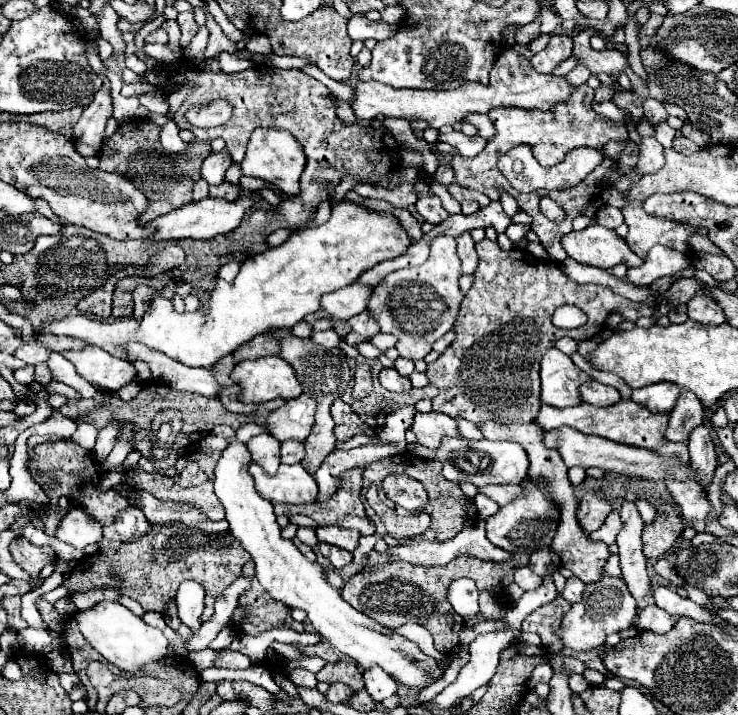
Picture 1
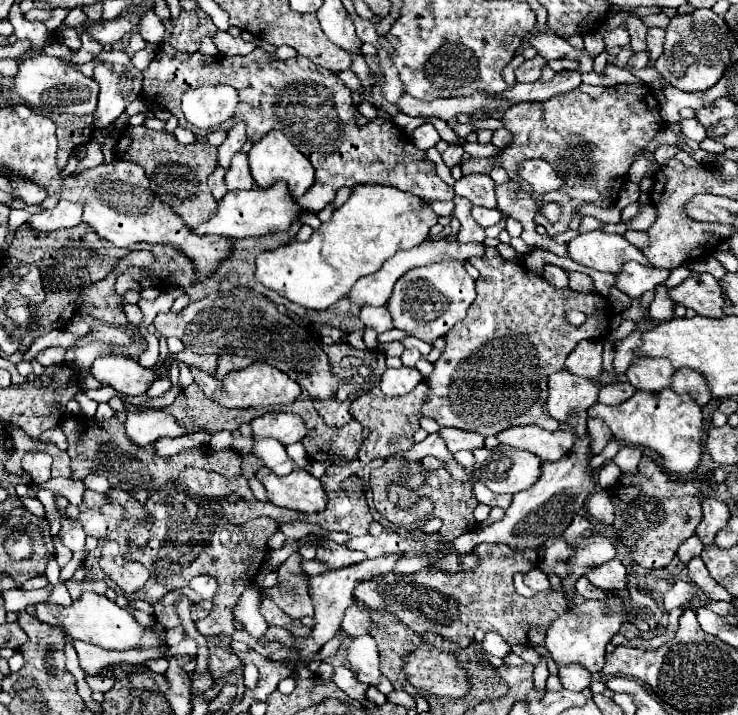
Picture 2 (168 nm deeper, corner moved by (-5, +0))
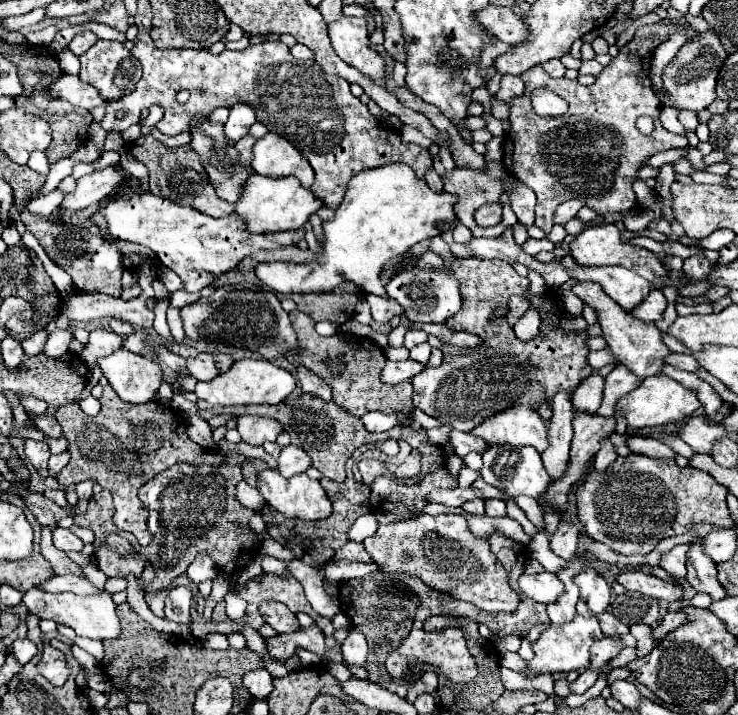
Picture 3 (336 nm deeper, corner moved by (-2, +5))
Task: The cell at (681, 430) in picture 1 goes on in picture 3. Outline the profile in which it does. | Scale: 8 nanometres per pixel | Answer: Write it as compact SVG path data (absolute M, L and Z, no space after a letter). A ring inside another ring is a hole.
M669 354L665 362L671 364L671 366L675 366L675 368L679 368L679 370L687 370L687 372L701 370L699 362L691 354Z

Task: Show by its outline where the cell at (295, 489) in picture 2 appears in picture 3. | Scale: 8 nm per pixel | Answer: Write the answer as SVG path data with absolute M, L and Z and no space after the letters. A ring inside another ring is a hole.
M267 468L267 470L259 472L257 488L263 494L263 498L267 500L267 504L285 516L301 518L301 520L321 520L331 514L331 502L329 502L325 490L321 488L319 480L311 480L307 474L297 474L289 480L289 478L283 478L277 470Z

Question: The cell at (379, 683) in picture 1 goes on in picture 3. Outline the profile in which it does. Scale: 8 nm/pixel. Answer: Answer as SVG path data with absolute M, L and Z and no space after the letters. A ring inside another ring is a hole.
M357 628L349 630L349 634L341 646L341 652L349 666L365 666L367 654L369 654L369 644L367 644L367 638L363 636L363 632L359 632Z

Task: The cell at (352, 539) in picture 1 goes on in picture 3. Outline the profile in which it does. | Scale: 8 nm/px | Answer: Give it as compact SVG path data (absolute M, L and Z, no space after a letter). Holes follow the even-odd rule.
M423 514L415 520L381 524L363 544L369 556L381 564L383 572L411 574L435 590L473 602L485 612L511 612L519 604L517 592L509 588L505 568L489 550L489 542L485 538L475 538L463 516ZM467 568L475 568L475 572Z

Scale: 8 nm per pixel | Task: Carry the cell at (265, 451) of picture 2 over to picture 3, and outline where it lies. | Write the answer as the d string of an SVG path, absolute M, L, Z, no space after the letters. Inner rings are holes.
M293 444L285 446L277 458L277 470L285 478L305 472L309 466L311 466L311 460L305 454L305 450L301 450L299 446L293 446Z

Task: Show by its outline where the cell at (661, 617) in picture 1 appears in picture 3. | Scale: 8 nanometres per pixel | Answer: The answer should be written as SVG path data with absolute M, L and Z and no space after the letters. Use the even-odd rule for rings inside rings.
M609 612L599 614L599 624L601 624L601 630L603 630L607 636L627 634L627 632L629 632L629 626L625 626L623 622L619 622L619 620L617 620L613 614L609 614Z

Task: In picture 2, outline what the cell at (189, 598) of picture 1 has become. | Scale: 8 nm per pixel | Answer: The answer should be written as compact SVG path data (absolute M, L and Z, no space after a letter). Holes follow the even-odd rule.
M198 575L198 577L194 577L194 579L190 581L190 589L194 589L196 593L200 593L204 599L214 597L216 587L218 587L218 585L216 585L216 579L210 577L210 575Z

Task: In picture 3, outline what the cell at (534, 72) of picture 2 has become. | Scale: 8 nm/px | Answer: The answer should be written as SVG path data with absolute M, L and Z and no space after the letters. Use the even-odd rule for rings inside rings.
M505 74L501 80L501 90L495 94L497 100L507 100L507 98L515 98L523 94L523 80L521 76L513 76L513 74Z

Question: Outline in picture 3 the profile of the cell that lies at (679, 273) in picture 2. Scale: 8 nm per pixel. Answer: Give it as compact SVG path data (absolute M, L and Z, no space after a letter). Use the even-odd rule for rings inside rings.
M651 290L651 294L639 306L635 306L633 310L627 310L627 314L635 316L635 318L639 318L643 322L645 320L653 322L653 320L661 318L665 306L667 306L667 298L663 296L663 292L661 290Z

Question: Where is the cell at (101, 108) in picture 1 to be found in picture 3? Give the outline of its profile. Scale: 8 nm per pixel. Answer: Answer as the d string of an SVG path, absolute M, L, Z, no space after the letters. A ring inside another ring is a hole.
M99 40L85 54L81 54L79 60L81 60L79 78L83 82L95 86L99 90L99 94L101 94L103 100L117 100L117 98L121 98L125 94L131 94L135 90L135 84L139 82L141 64L117 40Z

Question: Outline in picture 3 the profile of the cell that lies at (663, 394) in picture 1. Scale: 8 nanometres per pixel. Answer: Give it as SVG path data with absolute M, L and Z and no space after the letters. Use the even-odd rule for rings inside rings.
M577 282L573 286L573 292L589 306L593 306L599 314L599 324L603 330L603 336L607 338L609 348L615 352L617 360L621 364L625 364L635 376L639 378L649 378L649 376L657 376L661 374L663 366L665 366L665 356L669 354L661 332L651 324L651 322L641 322L633 316L627 316L625 310L621 310L621 306L617 306L617 302L613 302L603 290L601 286L593 284L593 282Z

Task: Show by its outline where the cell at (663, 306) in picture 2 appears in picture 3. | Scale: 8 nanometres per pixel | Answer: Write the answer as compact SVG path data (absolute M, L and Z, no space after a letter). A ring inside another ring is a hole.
M603 224L603 226L591 226L585 228L579 236L573 238L573 242L569 244L571 256L575 258L577 264L581 266L605 266L605 264L619 264L625 266L637 274L641 274L643 278L651 280L651 282L661 282L667 274L667 268L663 266L663 262L657 258L657 254L639 248L639 246L631 246L621 242L621 234L617 230L615 224Z

